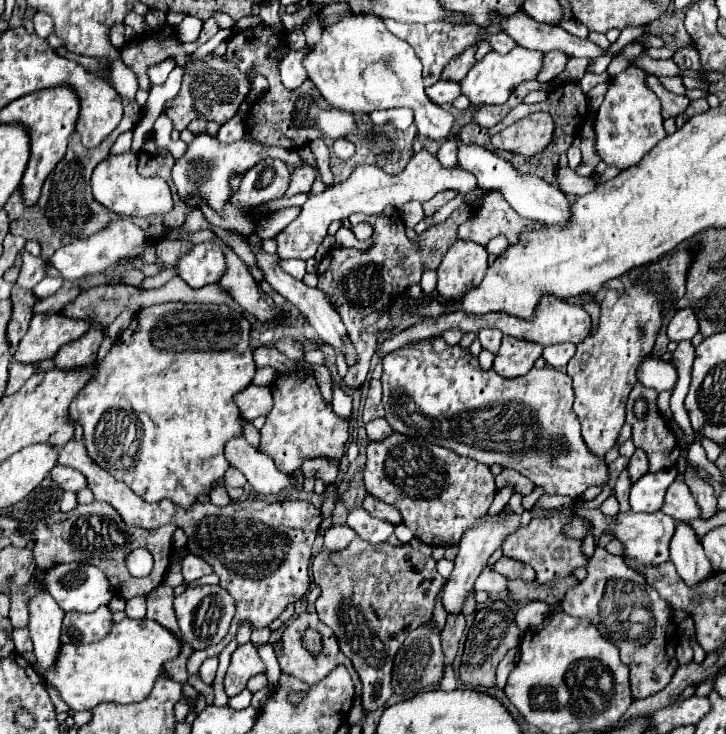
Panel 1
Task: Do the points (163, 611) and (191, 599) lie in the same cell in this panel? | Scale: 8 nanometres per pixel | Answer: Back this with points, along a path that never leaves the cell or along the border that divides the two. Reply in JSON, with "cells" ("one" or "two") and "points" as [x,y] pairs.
{"cells":"two","points":[[174,597],[174,610],[176,613],[176,620],[181,632],[181,639]]}

